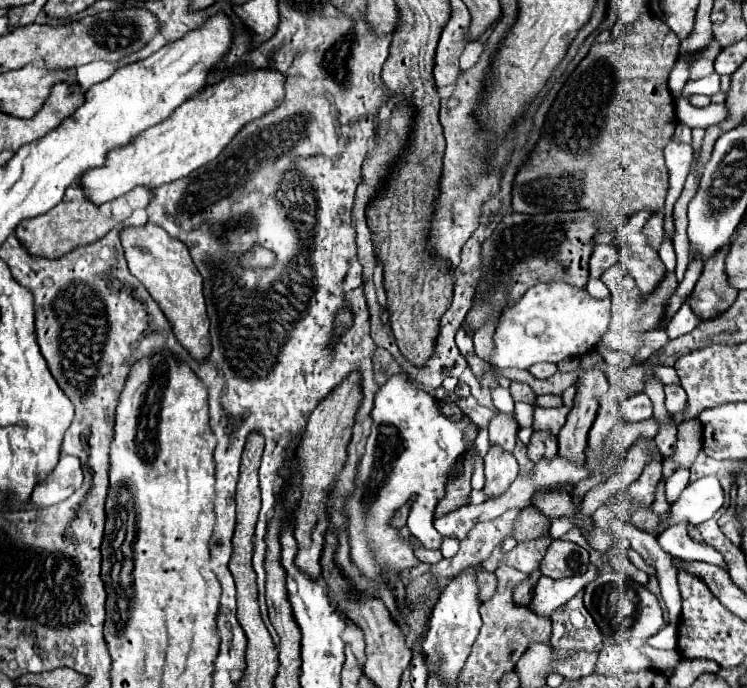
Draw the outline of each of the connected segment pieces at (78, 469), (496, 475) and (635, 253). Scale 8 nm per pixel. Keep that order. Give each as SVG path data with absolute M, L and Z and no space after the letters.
M64 454L58 466L54 468L54 472L48 476L48 480L34 488L32 504L36 506L58 504L68 496L72 496L82 486L82 480L84 480L84 472L80 458Z
M490 446L486 458L484 458L484 472L486 472L486 484L482 492L494 500L502 496L510 484L518 476L518 462L514 460L512 454L504 452L498 446Z
M640 244L640 246L632 246L630 250L632 250L632 256L626 258L624 266L636 280L636 286L638 286L642 298L650 296L656 290L656 286L660 284L660 280L664 280L666 268L654 248Z

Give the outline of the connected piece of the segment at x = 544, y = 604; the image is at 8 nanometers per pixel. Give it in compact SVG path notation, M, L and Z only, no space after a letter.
M588 564L586 576L572 576L572 578L560 578L560 580L542 576L534 588L534 598L530 602L530 608L542 616L550 616L552 608L558 608L560 604L568 602L578 590L582 590L588 582L592 582L596 574L598 574L598 568L594 564Z

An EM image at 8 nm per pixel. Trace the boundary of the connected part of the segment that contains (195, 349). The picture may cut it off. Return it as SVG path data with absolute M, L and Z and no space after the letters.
M150 222L144 226L124 228L122 246L130 272L144 284L148 294L158 302L160 310L172 326L176 340L190 352L194 360L206 360L208 352L212 352L210 320L206 314L206 302L202 294L202 276L196 270L188 254L188 248L180 240L170 238L166 230Z

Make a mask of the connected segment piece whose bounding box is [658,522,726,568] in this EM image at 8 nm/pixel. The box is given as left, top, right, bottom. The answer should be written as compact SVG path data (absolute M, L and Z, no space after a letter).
M680 522L680 524L668 528L664 534L658 536L658 544L678 560L688 560L688 562L700 560L700 562L708 562L708 564L726 568L724 558L708 544L692 542L688 538L686 528L688 528L688 522Z

